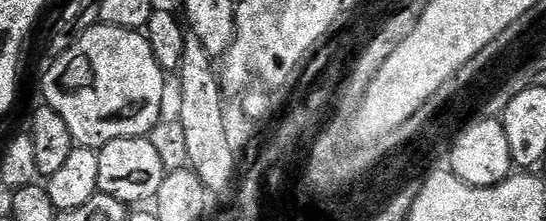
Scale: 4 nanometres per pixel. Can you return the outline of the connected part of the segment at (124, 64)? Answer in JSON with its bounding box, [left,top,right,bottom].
[42,26,168,149]

